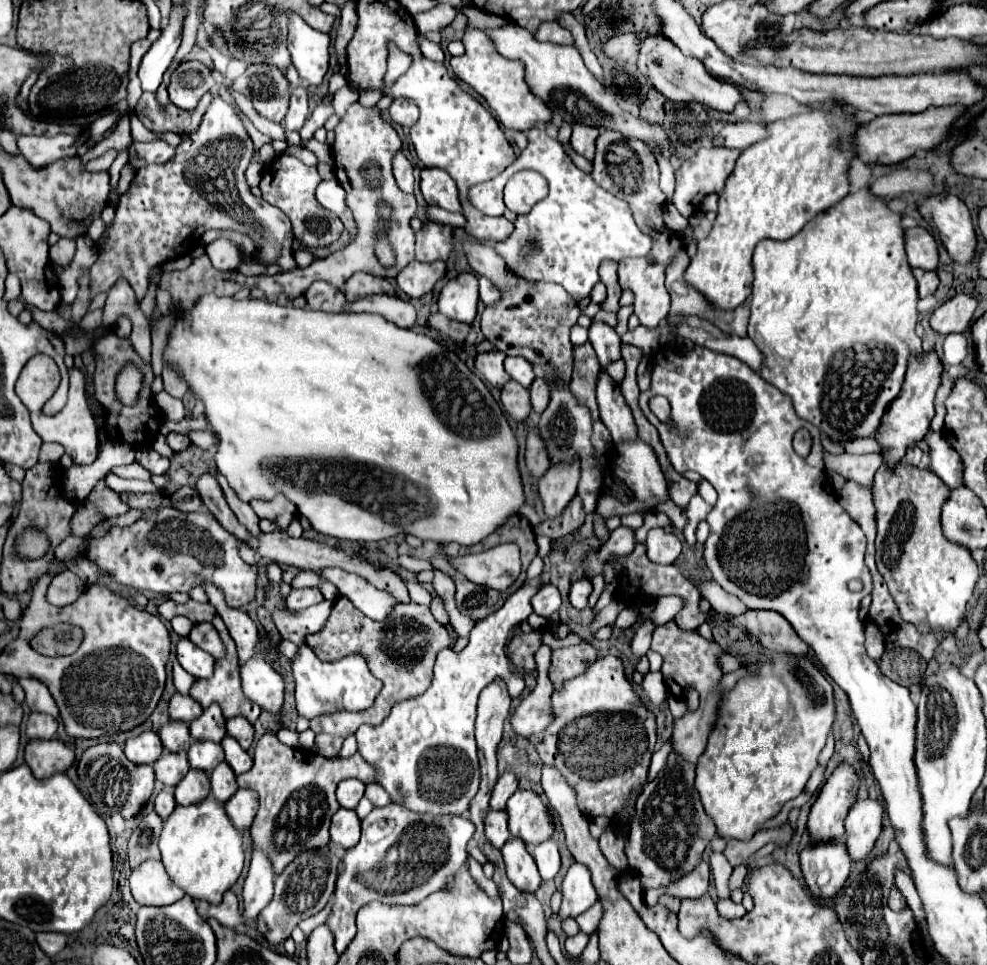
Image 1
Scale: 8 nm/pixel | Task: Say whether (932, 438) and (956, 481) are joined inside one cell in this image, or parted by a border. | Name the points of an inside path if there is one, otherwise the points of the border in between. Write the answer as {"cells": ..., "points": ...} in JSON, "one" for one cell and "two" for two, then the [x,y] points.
{"cells":"one","points":[[945,459]]}

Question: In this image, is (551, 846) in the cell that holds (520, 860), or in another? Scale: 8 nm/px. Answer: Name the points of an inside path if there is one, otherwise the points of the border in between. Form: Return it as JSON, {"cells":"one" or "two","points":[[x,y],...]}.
{"cells":"two","points":[[529,849],[530,854],[533,856],[536,866],[538,867],[539,873],[541,874],[542,881]]}

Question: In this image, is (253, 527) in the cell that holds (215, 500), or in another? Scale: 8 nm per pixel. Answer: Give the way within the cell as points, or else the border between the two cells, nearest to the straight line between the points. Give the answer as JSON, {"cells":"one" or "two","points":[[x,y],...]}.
{"cells":"two","points":[[216,476],[221,489],[224,491],[229,507],[237,516],[237,519],[247,528],[247,531],[256,538]]}

